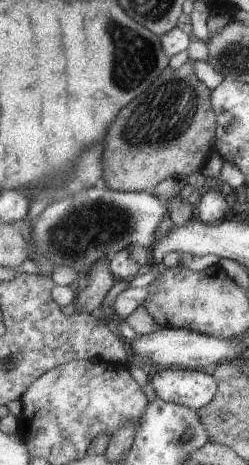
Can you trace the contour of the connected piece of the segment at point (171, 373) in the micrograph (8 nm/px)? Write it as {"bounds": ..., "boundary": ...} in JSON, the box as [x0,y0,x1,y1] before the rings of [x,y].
{"bounds":[151,367,217,411],"boundary":[[[163,367],[153,374],[151,386],[157,397],[197,411],[209,404],[217,392],[217,382],[195,369]]]}

